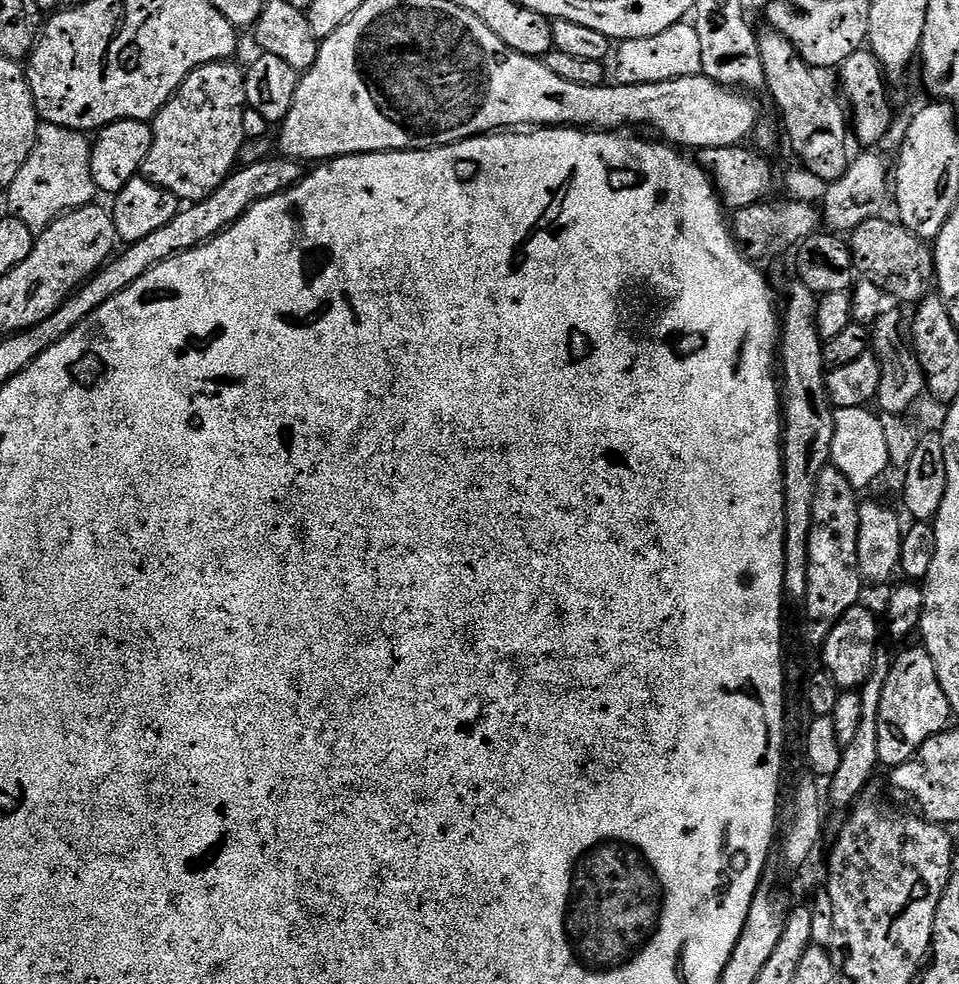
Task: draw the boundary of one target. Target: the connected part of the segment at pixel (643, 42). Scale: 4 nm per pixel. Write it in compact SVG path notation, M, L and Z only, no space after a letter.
M681 22L650 38L625 40L615 49L615 79L621 84L653 84L702 73L702 50L695 23Z

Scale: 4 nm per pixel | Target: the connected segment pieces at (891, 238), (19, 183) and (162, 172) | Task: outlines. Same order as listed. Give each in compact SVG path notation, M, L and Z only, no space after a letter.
M875 216L862 222L862 226L858 226L851 232L852 263L858 266L859 275L863 279L874 282L874 286L878 286L884 291L885 297L892 299L893 296L894 299L901 300L904 304L915 306L933 291L936 280L936 257L933 249L925 241L919 240L909 228L905 228L895 219L892 219L893 221L884 219Z
M41 123L34 150L30 150L30 158L26 158L26 166L18 170L18 178L14 178L6 190L7 211L39 234L65 212L93 203L98 189L90 174L91 157L92 145L85 133Z
M221 62L201 64L185 78L179 90L151 121L152 145L142 169L145 180L154 182L154 186L170 190L170 194L174 194L182 202L205 200L214 194L214 190L223 186L226 178L237 167L246 139L242 130L242 114L248 102L244 74L245 69L239 68L236 62Z

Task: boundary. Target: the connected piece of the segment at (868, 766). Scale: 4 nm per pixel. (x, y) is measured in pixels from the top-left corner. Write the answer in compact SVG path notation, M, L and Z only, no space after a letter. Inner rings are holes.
M877 647L874 666L871 668L871 676L859 689L861 703L861 725L858 726L856 737L853 741L844 745L841 765L837 773L831 776L830 798L838 808L849 809L859 799L863 791L869 787L869 780L874 774L875 768L879 767L878 760L878 718L880 717L882 690L885 689L886 679L889 678L892 656L884 647Z

